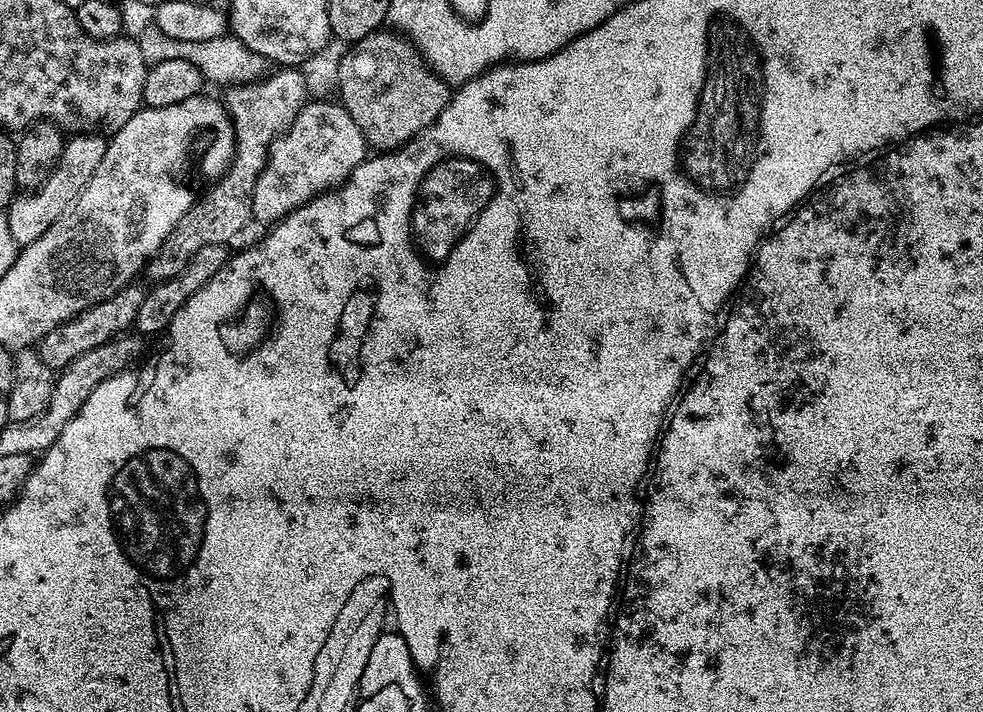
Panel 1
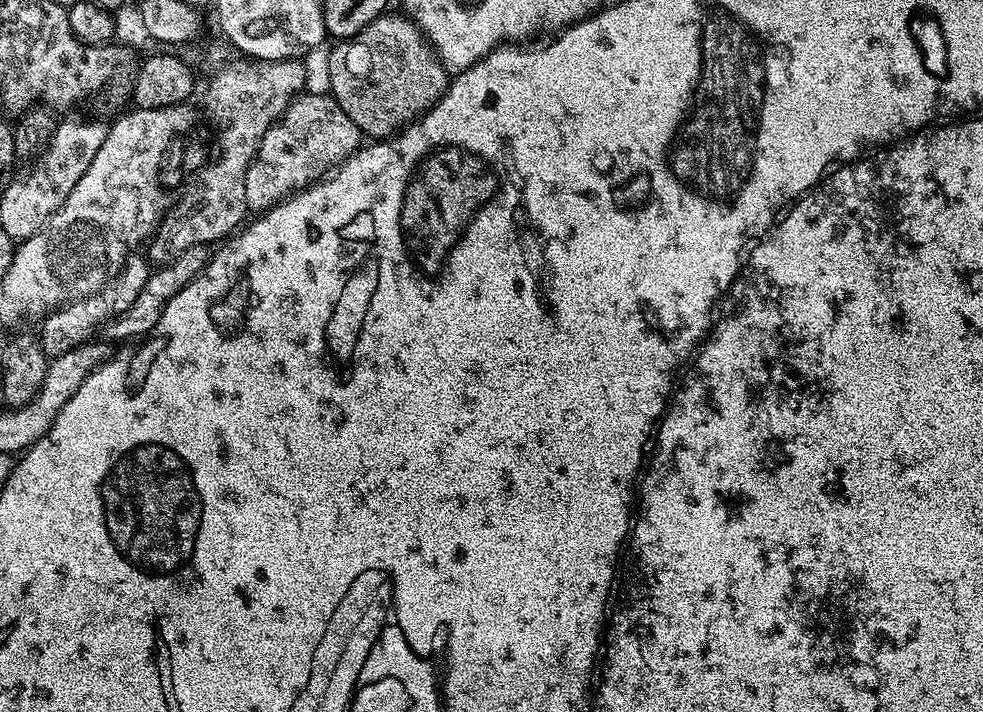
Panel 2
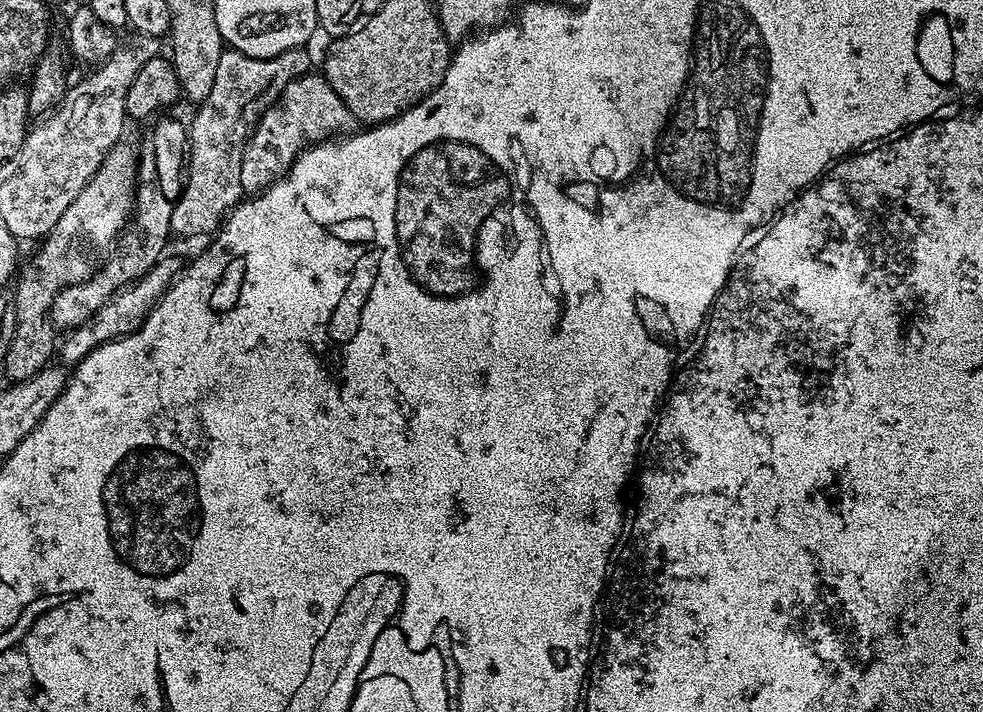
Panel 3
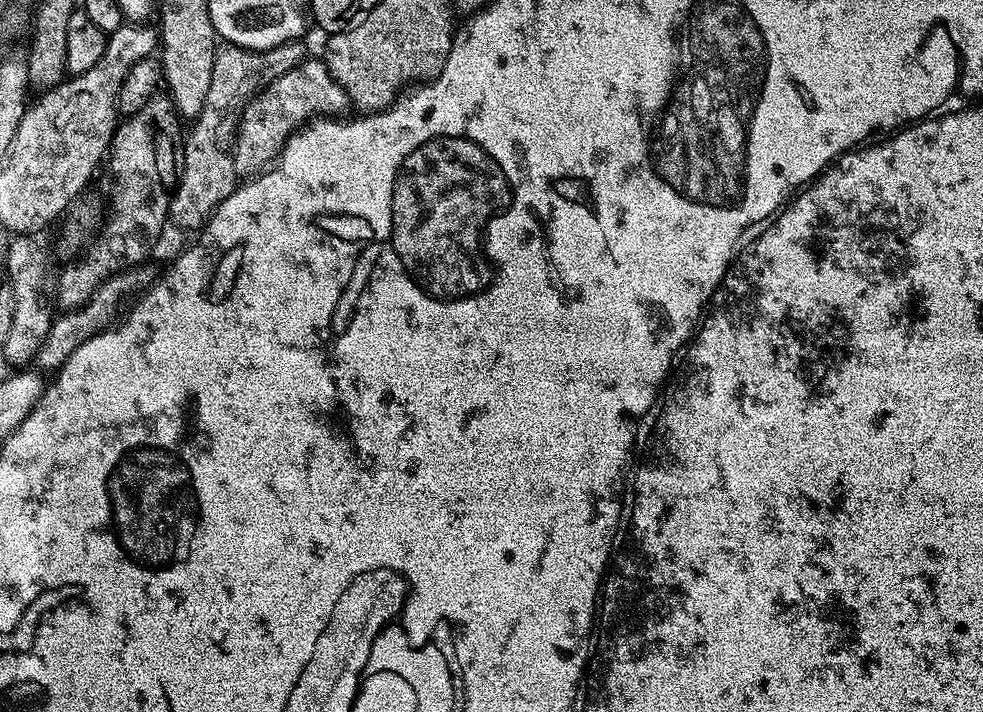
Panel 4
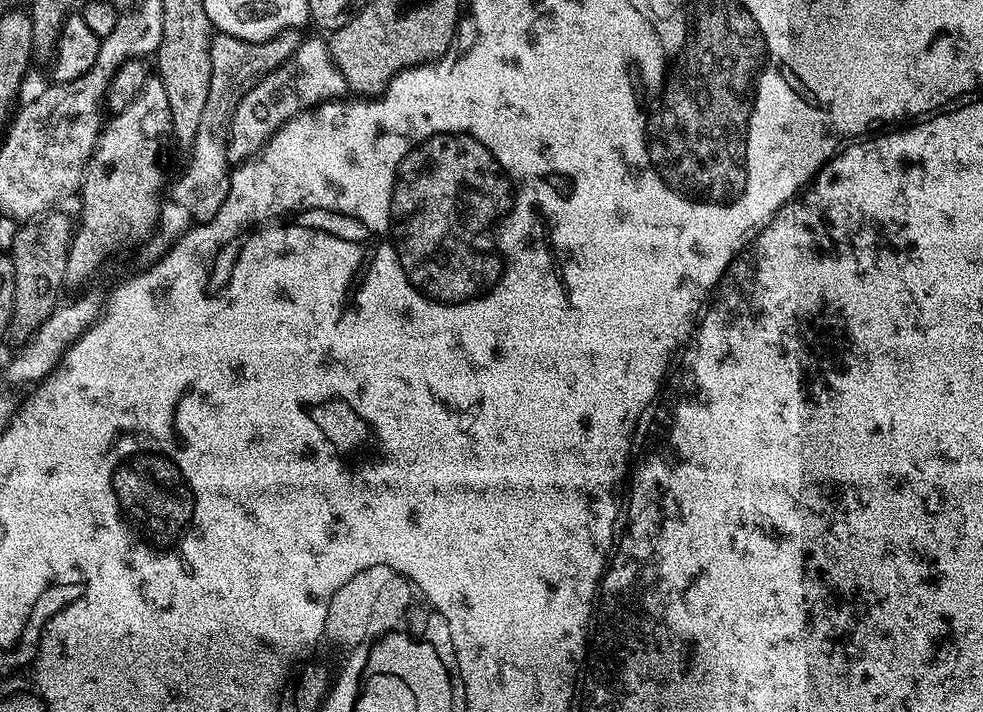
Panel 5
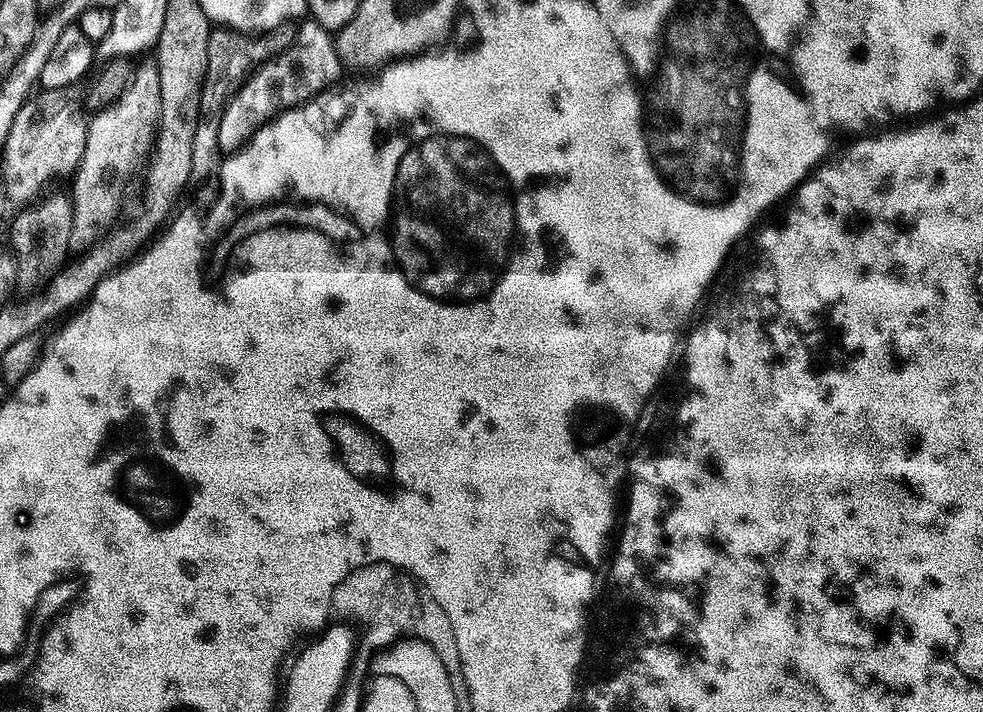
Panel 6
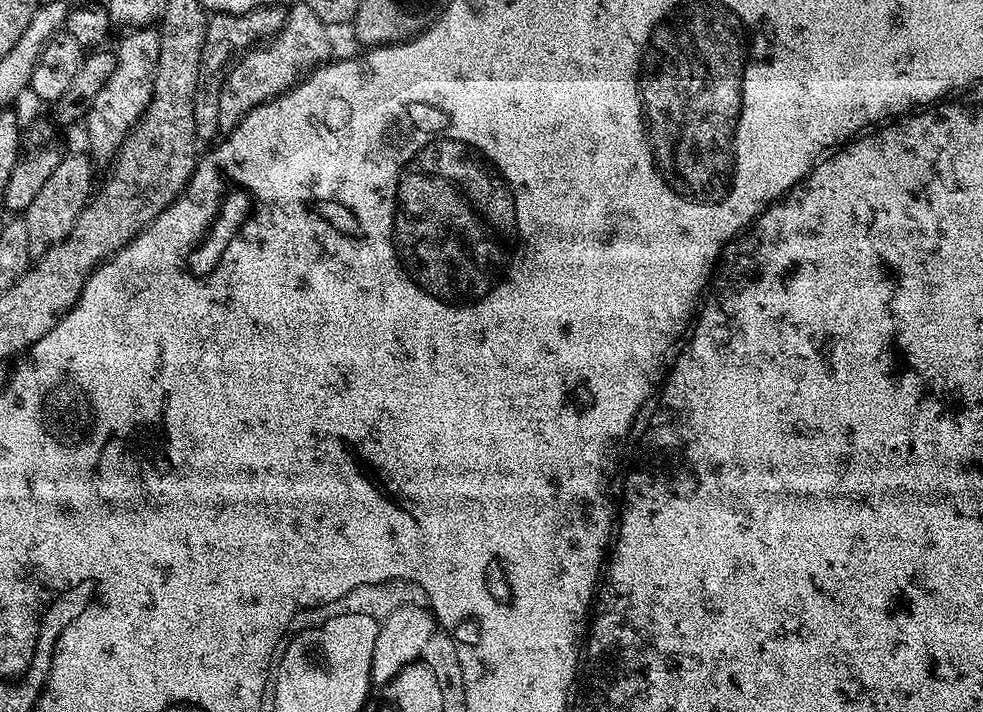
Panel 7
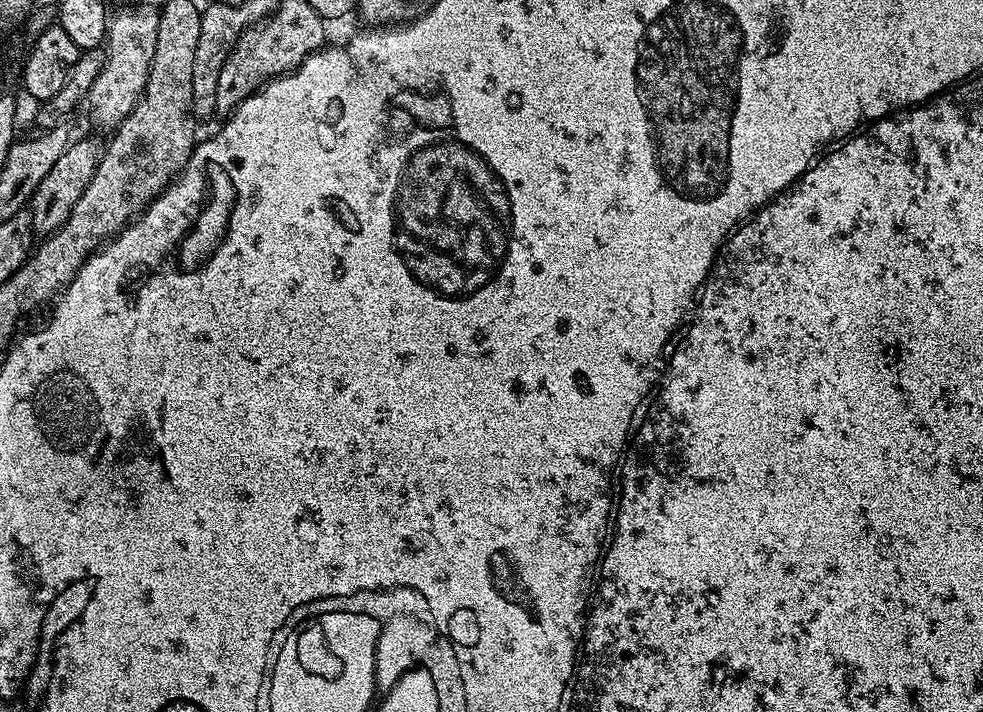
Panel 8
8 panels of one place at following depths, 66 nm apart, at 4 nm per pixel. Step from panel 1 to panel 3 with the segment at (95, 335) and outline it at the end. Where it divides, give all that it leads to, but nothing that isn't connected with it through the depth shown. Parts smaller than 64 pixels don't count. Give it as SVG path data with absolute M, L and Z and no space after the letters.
M145 158L138 164L138 180L134 211L126 225L126 231L117 239L114 247L107 253L106 259L97 268L90 279L81 284L69 284L61 287L52 297L51 318L53 325L60 330L71 330L90 318L112 295L126 289L133 281L142 278L165 255L164 247L168 236L173 235L170 226L173 201L162 194L153 177L153 161Z

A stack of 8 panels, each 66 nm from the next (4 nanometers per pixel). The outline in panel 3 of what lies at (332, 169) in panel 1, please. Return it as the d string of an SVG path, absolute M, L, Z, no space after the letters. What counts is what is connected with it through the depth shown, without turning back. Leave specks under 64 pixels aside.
M309 74L290 81L280 92L275 104L268 107L256 121L248 143L244 146L242 186L245 193L263 192L288 175L289 168L305 148L337 134L351 133L353 128L354 118L346 102L338 98L334 86L330 86L323 74Z

